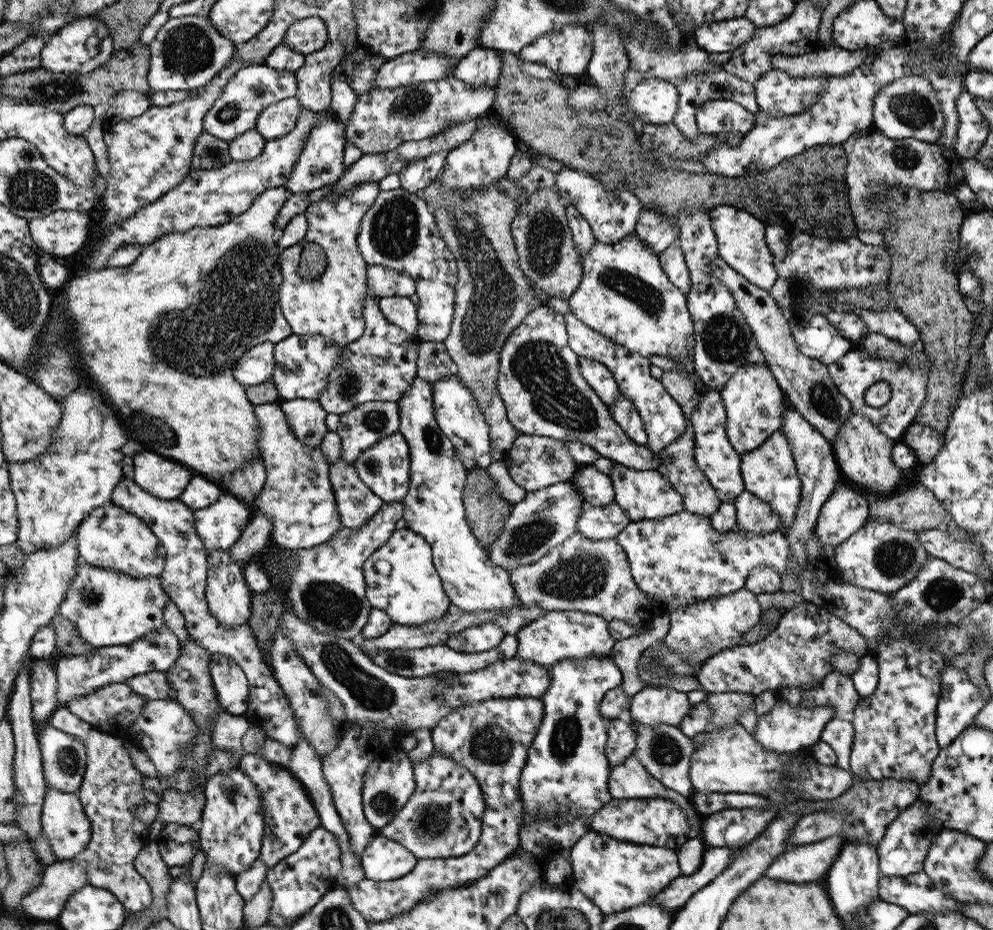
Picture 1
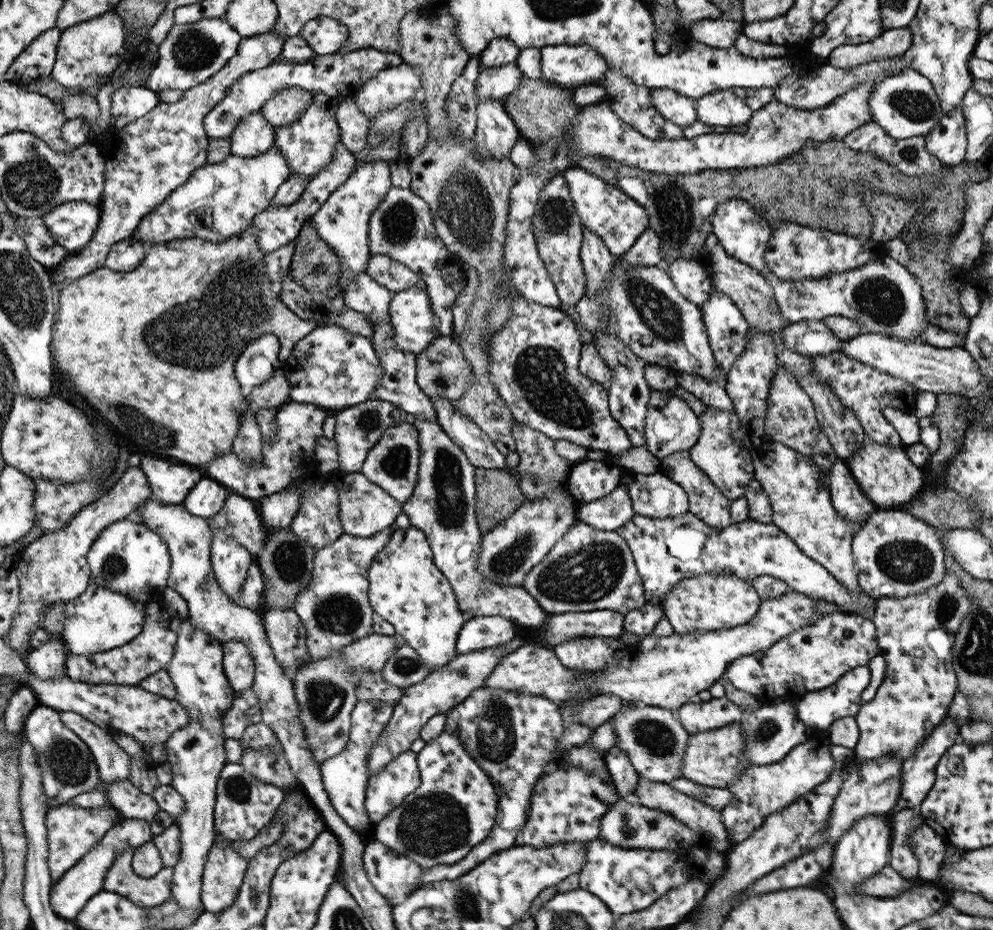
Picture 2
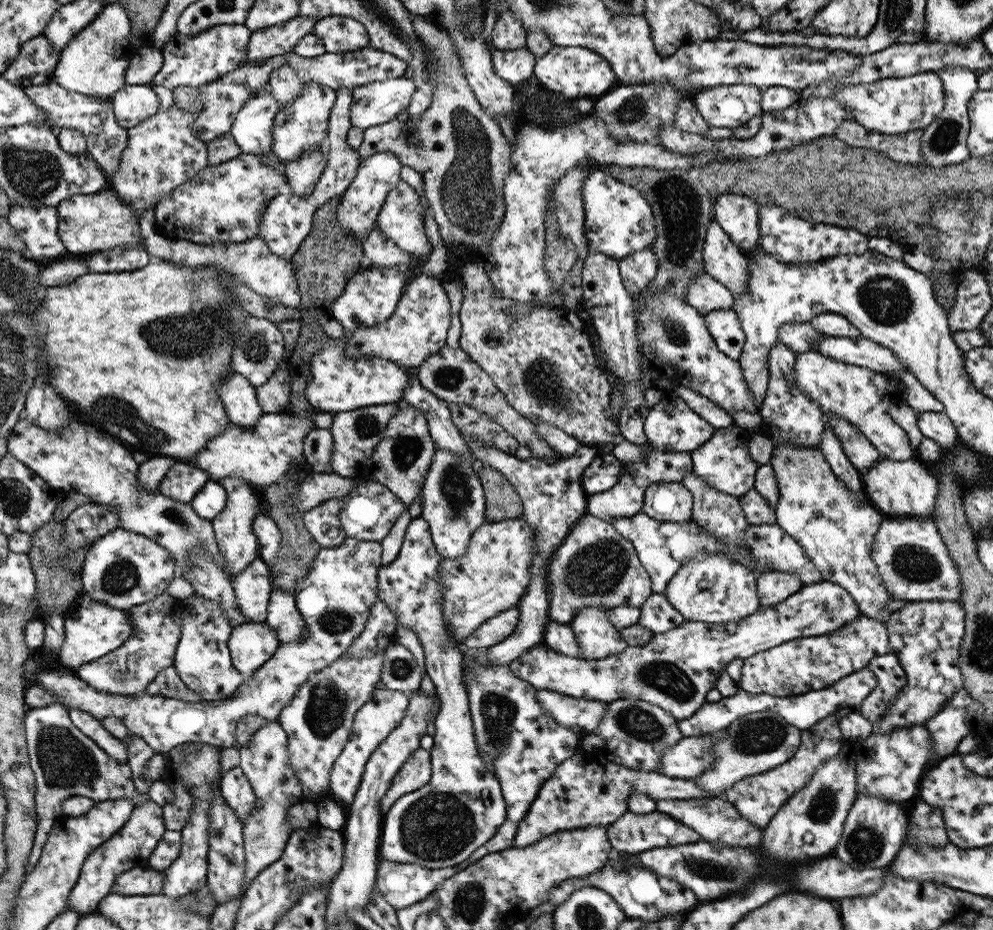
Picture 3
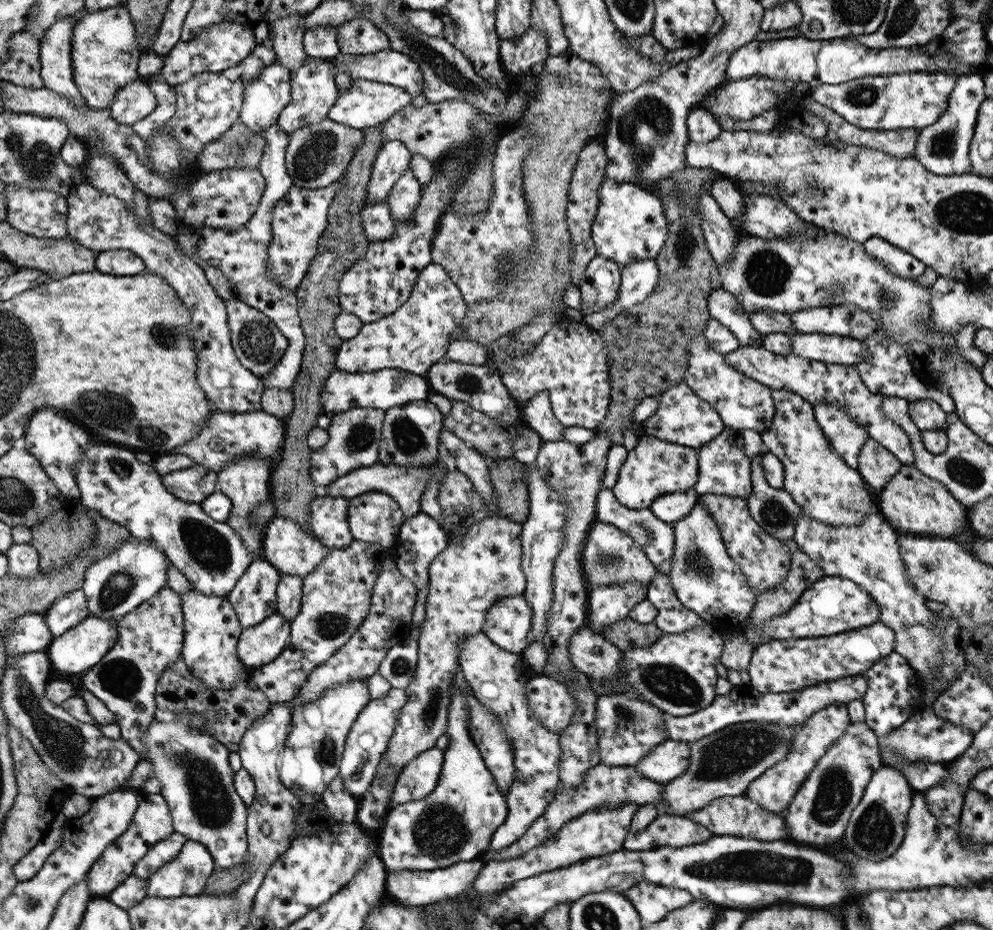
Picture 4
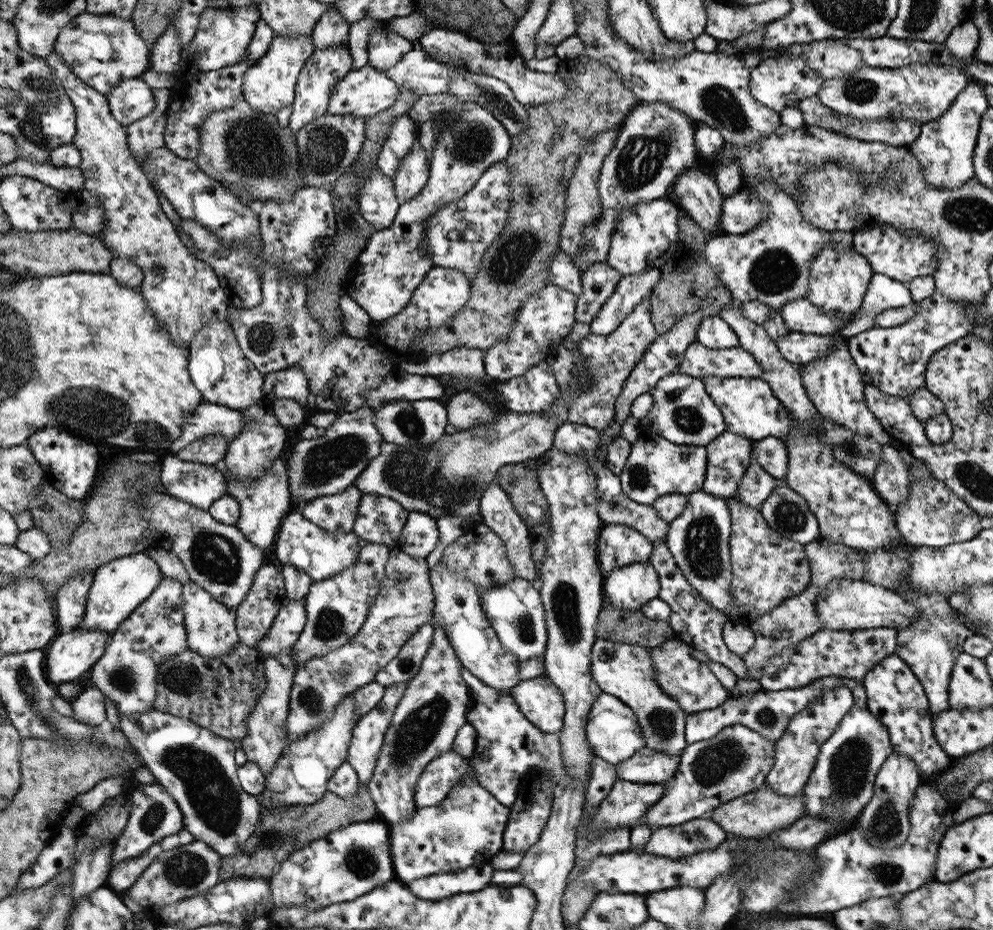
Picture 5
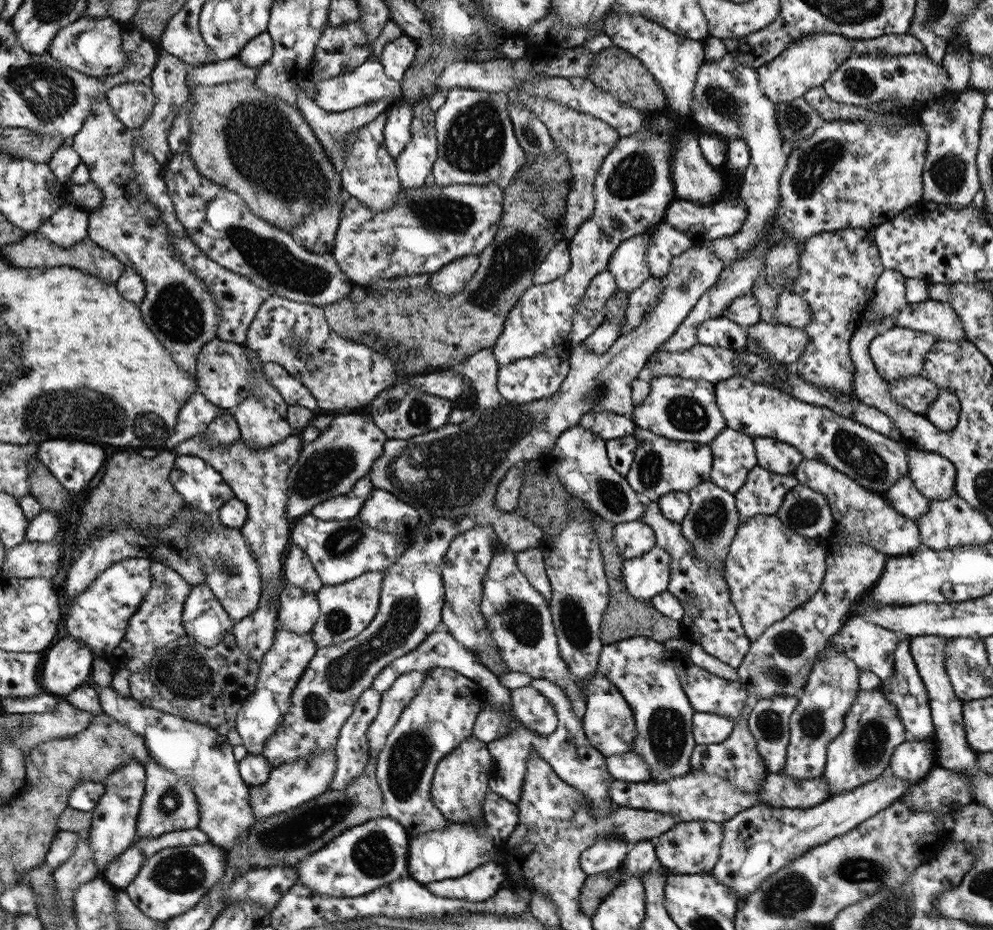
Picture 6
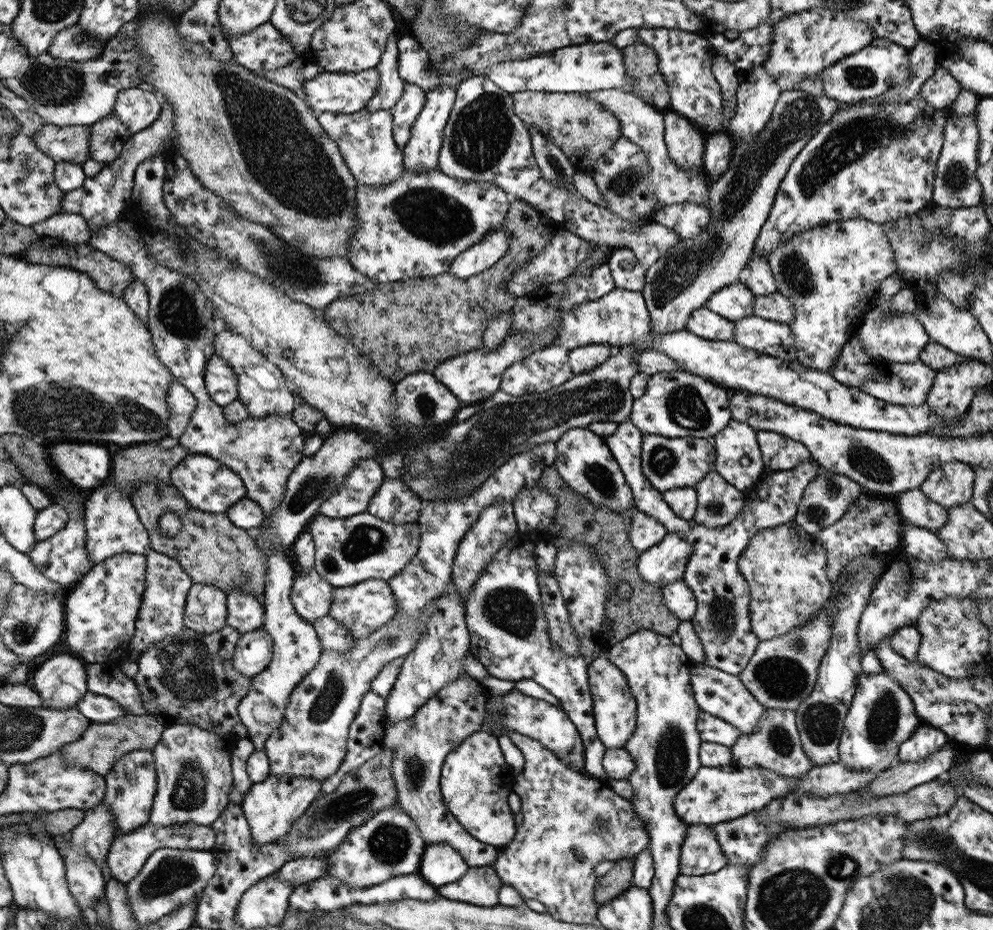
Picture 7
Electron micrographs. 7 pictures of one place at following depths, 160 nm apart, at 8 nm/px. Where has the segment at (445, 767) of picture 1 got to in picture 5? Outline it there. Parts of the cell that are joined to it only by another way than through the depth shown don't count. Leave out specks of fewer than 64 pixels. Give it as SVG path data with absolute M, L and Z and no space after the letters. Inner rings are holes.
M410 511L404 532L396 546L412 558L427 558L439 542L436 518L420 511ZM472 769L451 788L449 796L439 805L418 806L408 820L389 824L397 880L408 884L420 878L489 863L503 851L508 820L510 808L500 804L478 782L476 771Z

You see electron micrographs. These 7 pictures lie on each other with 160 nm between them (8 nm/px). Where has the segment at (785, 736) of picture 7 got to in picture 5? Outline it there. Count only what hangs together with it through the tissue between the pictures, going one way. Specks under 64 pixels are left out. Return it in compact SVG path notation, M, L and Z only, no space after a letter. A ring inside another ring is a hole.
M829 676L815 680L809 685L797 689L780 690L776 692L762 689L750 699L739 699L734 697L733 694L730 694L730 697L720 706L712 710L689 713L686 717L684 736L689 745L693 742L700 742L700 740L712 738L715 734L718 734L718 730L722 730L722 728L741 724L742 726L747 726L750 730L759 732L762 736L767 738L767 741L774 743L784 734L791 718L801 710L804 710L806 705L816 700L823 693L823 690L830 690L837 686L847 686L853 691L854 688L858 686L858 683L859 681L856 679Z

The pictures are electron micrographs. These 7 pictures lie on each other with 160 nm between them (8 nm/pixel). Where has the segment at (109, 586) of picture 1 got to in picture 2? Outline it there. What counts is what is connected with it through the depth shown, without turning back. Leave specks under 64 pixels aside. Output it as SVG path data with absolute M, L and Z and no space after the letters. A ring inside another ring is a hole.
M90 583L78 597L65 603L62 641L72 655L101 653L128 644L141 634L145 611L152 602L142 602L120 591Z

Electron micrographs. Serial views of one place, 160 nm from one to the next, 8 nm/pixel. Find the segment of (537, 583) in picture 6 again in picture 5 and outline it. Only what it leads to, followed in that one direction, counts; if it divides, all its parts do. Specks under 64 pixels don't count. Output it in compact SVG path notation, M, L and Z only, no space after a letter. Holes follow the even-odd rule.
M492 482L490 486L483 488L479 502L479 511L483 517L483 522L494 532L497 532L500 538L506 543L510 562L513 564L514 570L516 570L518 576L531 583L539 582L538 570L536 570L531 557L532 545L529 540L529 525L522 520L519 513L513 507L506 491L497 485L496 482Z

